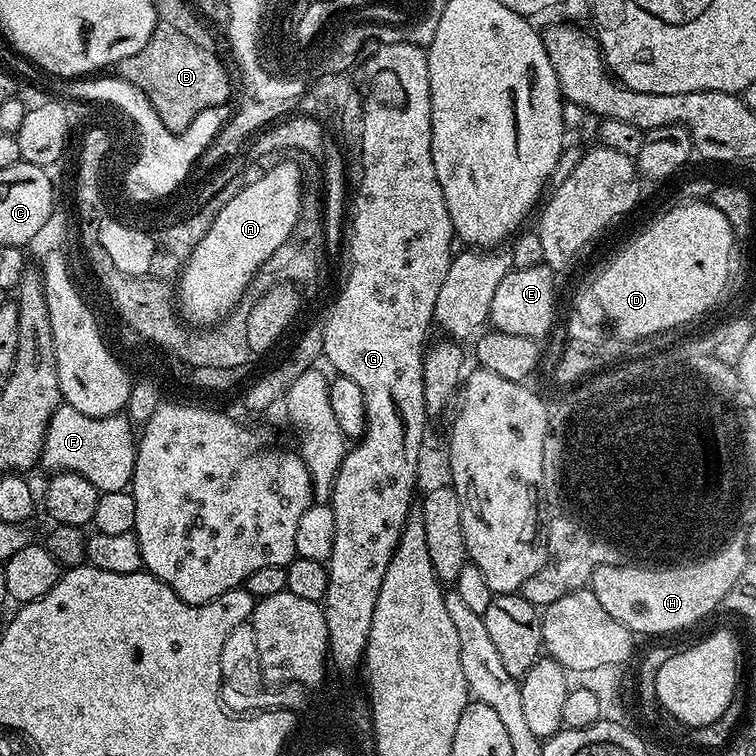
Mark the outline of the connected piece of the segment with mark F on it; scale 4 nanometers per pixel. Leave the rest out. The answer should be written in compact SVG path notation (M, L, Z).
M61 403L54 410L54 414L48 423L44 449L40 454L40 464L49 468L49 473L77 472L86 482L90 482L101 492L123 492L131 485L132 475L136 469L136 445L138 443L137 433L132 433L133 421L127 415L117 414L115 416L103 416L94 418L82 414L82 410L74 410L74 406Z

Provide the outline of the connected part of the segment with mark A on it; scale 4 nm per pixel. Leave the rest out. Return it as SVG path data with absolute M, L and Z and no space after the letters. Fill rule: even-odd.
M276 162L271 169L262 172L258 182L246 186L218 211L213 224L185 262L178 279L178 308L187 321L192 320L194 322L190 321L191 323L200 326L214 326L238 307L248 283L255 278L256 271L265 267L267 259L274 254L278 246L282 246L282 242L286 242L287 236L294 229L300 210L301 171L299 163L296 165Z

